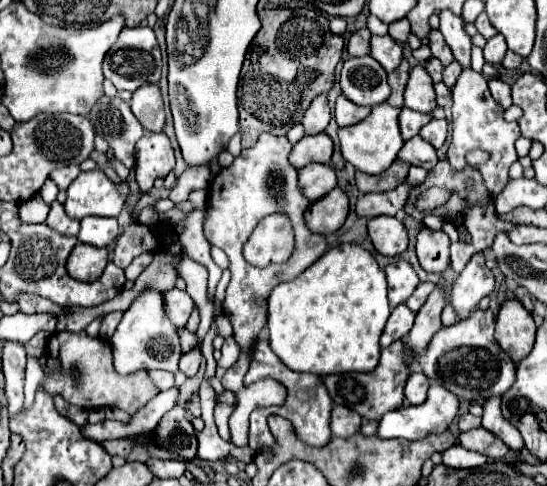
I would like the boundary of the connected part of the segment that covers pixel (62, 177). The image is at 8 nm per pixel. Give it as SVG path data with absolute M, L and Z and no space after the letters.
M69 165L69 167L61 167L61 169L53 171L53 175L49 175L49 177L55 181L55 185L59 189L67 189L77 175L79 175L79 167L77 165Z

